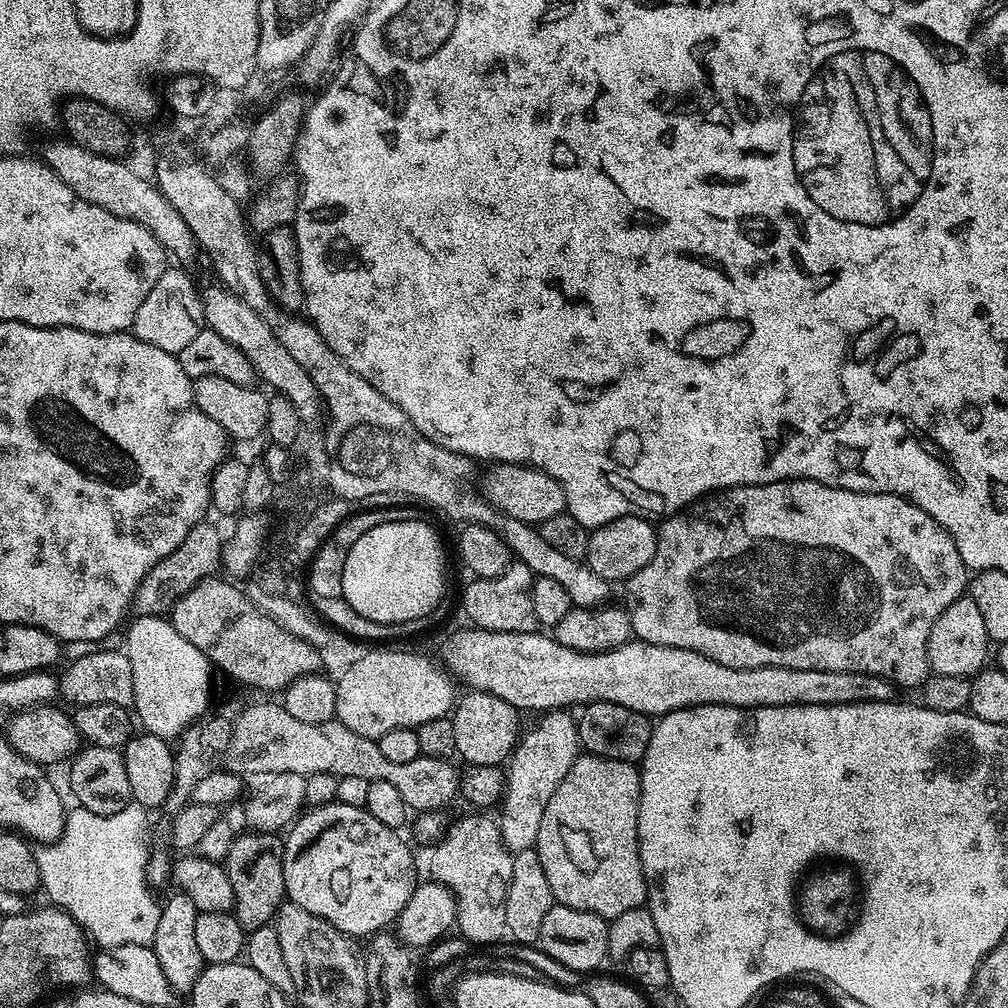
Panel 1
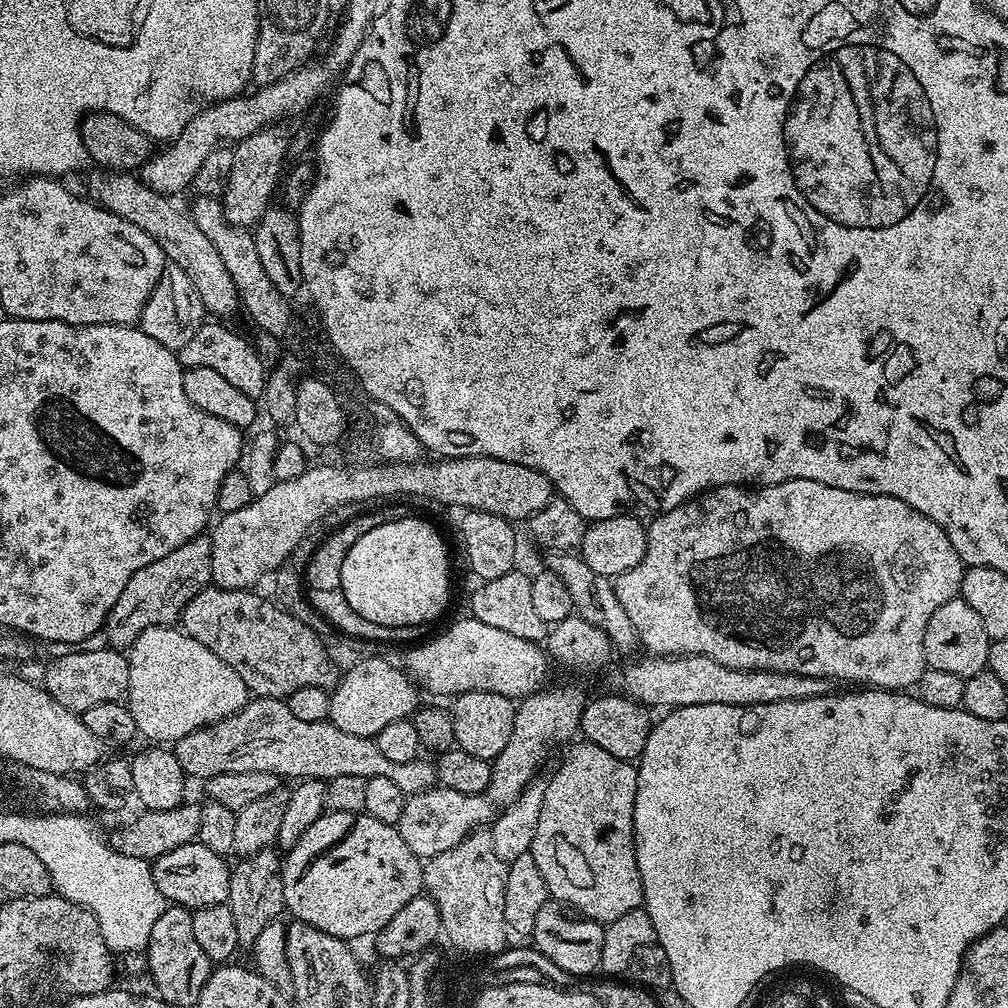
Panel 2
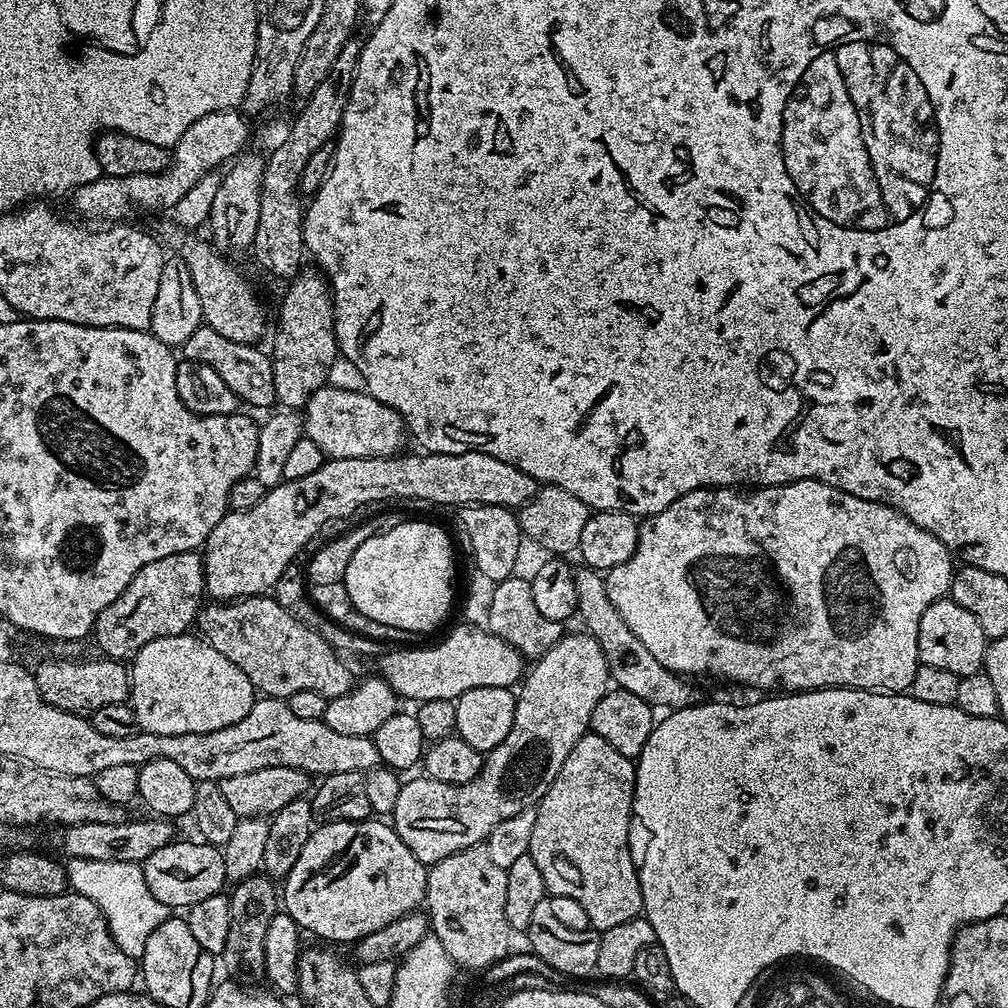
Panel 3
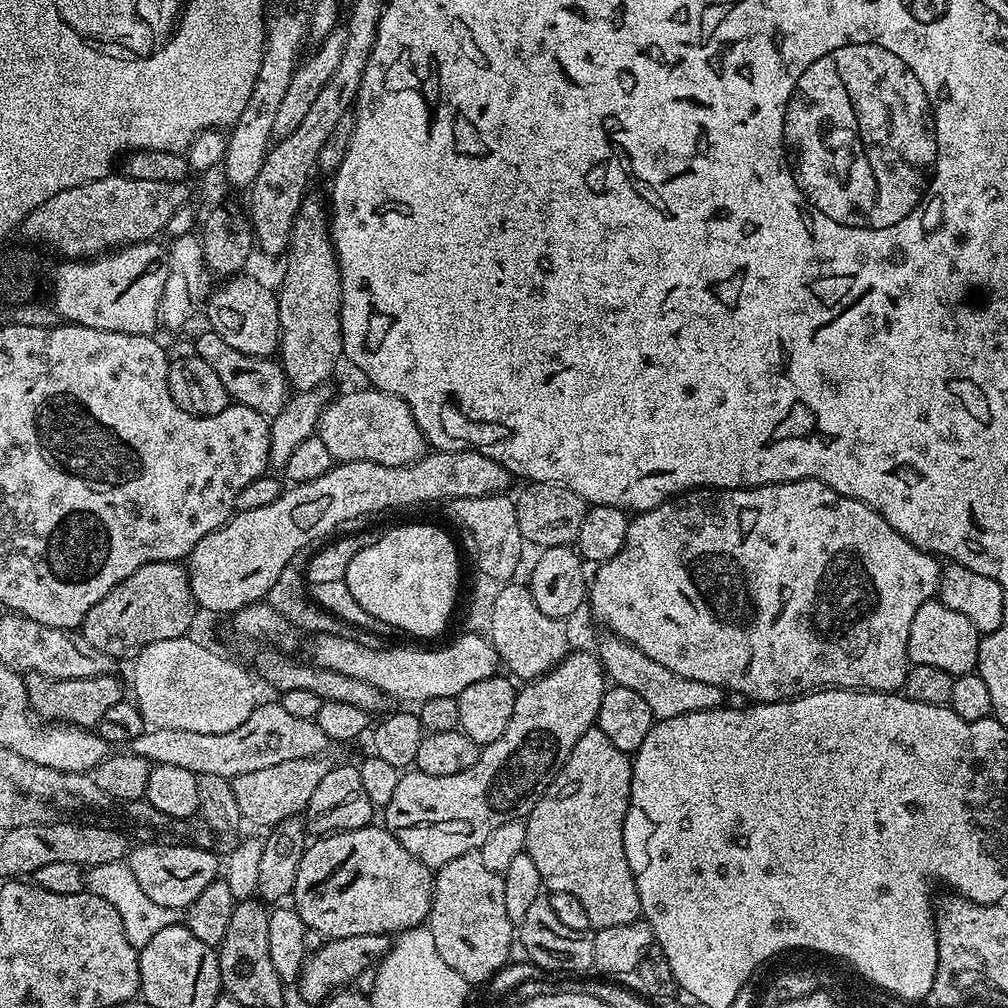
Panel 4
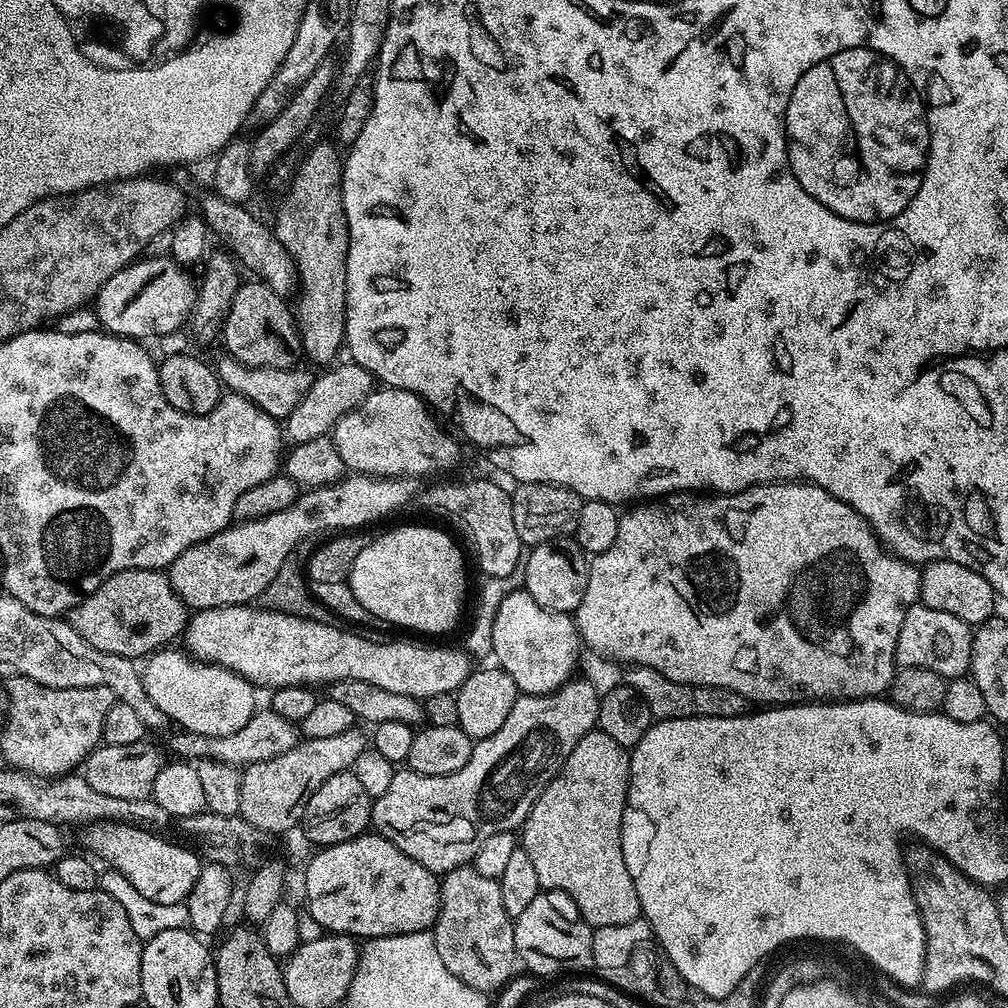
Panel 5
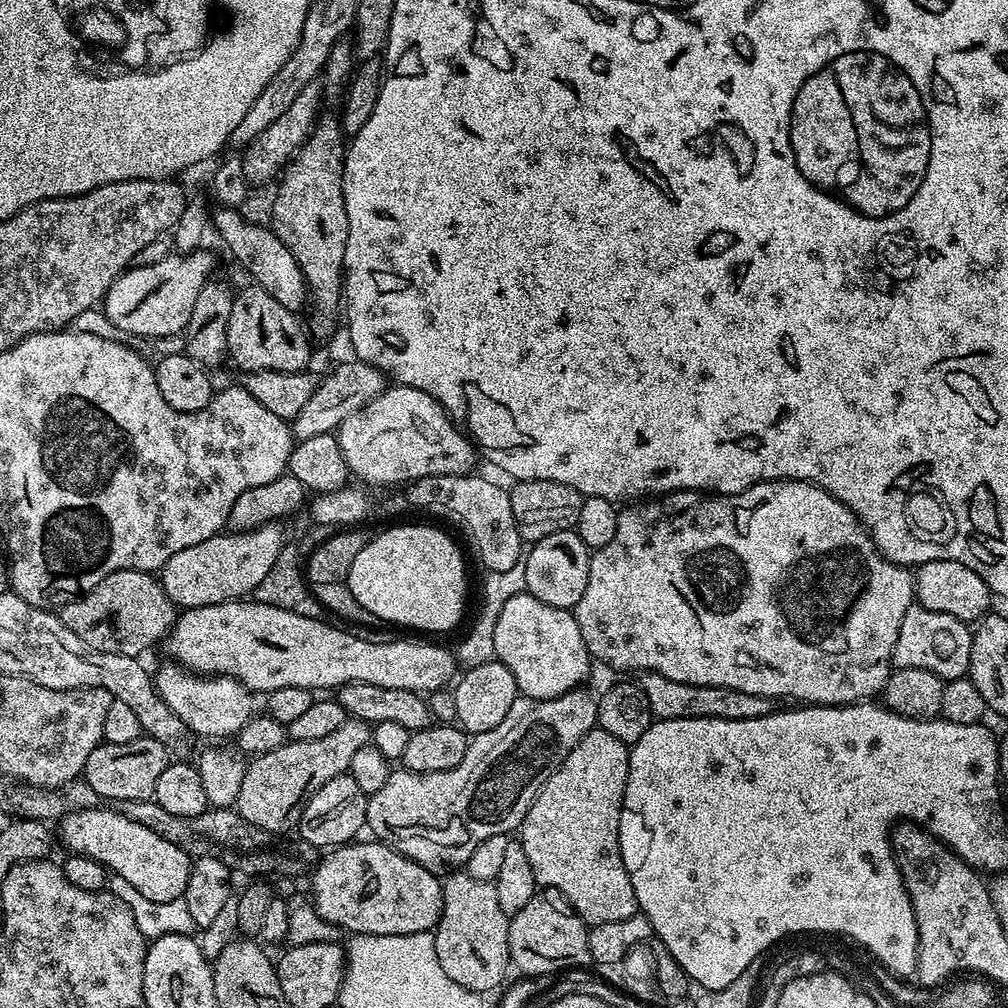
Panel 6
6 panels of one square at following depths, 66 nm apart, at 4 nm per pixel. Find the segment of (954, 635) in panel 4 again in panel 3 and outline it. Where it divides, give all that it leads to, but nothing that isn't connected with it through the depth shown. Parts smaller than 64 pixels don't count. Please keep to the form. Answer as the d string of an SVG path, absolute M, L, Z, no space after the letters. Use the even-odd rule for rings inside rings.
M951 598L936 600L926 606L922 622L918 622L918 654L921 664L939 666L941 670L950 670L950 674L955 676L969 676L981 671L984 651L988 649L989 643L982 626L978 626L978 618L974 618L970 610L962 610L962 606L958 606L958 602Z

